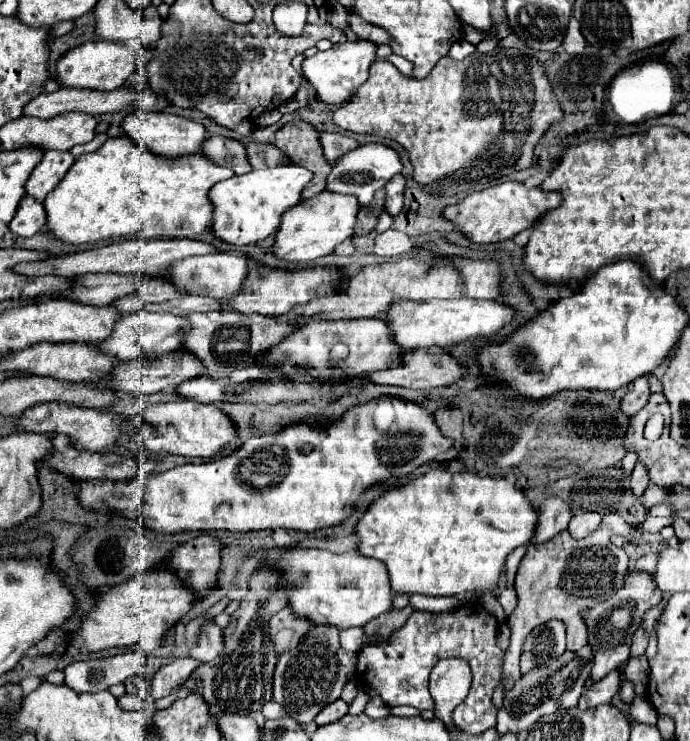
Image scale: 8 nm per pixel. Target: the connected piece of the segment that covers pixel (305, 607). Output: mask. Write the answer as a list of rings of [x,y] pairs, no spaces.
[[[269,549],[263,559],[287,575],[289,605],[297,615],[309,617],[315,625],[335,625],[339,629],[363,627],[371,619],[393,611],[389,571],[377,559],[361,557],[357,551],[331,553],[327,549]]]

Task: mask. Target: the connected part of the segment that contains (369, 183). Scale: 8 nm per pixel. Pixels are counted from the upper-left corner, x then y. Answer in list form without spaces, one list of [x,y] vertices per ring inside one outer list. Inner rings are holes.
[[[365,143],[365,145],[357,147],[355,151],[351,151],[351,153],[343,155],[341,159],[337,159],[337,163],[333,165],[333,171],[327,177],[327,191],[355,195],[359,199],[359,203],[365,207],[365,205],[369,205],[369,201],[373,201],[375,191],[381,189],[391,177],[399,175],[401,171],[403,171],[403,163],[401,163],[399,153],[393,147],[387,147],[383,143]],[[355,173],[369,175],[369,177],[367,179],[355,177]]]

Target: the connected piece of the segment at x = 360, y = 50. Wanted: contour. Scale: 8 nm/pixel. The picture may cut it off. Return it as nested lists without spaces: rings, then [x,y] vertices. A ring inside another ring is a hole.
[[[367,39],[359,41],[347,41],[343,45],[333,45],[329,51],[317,51],[313,57],[303,59],[303,71],[309,83],[315,87],[317,97],[325,103],[345,103],[357,87],[367,81],[369,65],[375,61],[377,45]]]

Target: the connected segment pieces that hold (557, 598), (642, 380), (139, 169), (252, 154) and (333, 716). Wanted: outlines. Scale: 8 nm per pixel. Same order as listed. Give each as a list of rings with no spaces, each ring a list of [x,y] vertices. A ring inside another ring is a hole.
[[[605,515],[599,529],[585,537],[573,539],[569,531],[561,531],[557,537],[549,539],[547,543],[529,545],[525,557],[519,563],[517,577],[515,577],[515,591],[519,603],[515,611],[509,615],[507,625],[511,629],[511,643],[503,655],[503,695],[509,695],[509,689],[521,679],[519,671],[519,655],[525,637],[529,631],[549,619],[559,619],[567,625],[567,649],[579,651],[587,643],[587,625],[581,613],[585,609],[593,609],[593,605],[611,597],[615,589],[623,585],[627,575],[627,553],[611,543],[613,535],[629,537],[629,523],[625,523],[619,515]]]
[[[643,375],[643,377],[639,377],[639,379],[633,383],[631,391],[623,397],[623,401],[621,401],[623,413],[627,413],[627,415],[633,417],[633,415],[647,403],[649,395],[651,395],[651,389],[649,389],[649,375]]]
[[[121,135],[115,139],[107,139],[97,151],[83,153],[77,157],[75,165],[67,171],[67,177],[47,195],[45,211],[49,221],[49,231],[65,241],[65,243],[95,243],[101,239],[115,239],[125,235],[135,235],[143,239],[153,237],[195,237],[209,229],[213,223],[213,203],[209,201],[209,189],[233,177],[231,169],[209,161],[209,157],[195,153],[177,159],[161,157],[145,147],[139,147],[131,137]]]
[[[255,141],[247,143],[247,157],[249,157],[249,163],[253,165],[253,169],[289,163],[289,159],[273,143],[255,143]]]
[[[337,699],[337,701],[333,701],[333,705],[327,705],[327,707],[319,713],[319,717],[317,717],[315,721],[317,721],[317,725],[333,723],[333,721],[341,719],[343,715],[347,715],[347,709],[349,709],[349,705],[347,705],[343,699]]]

